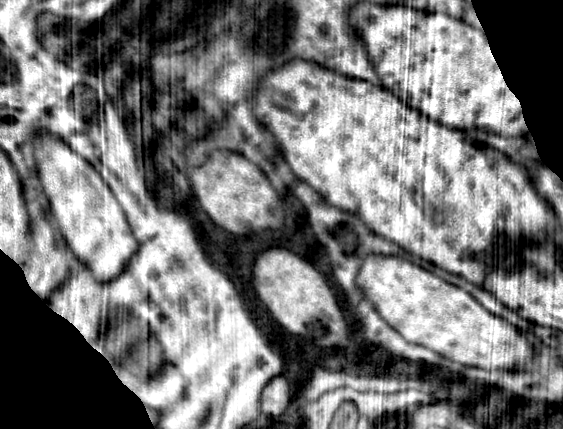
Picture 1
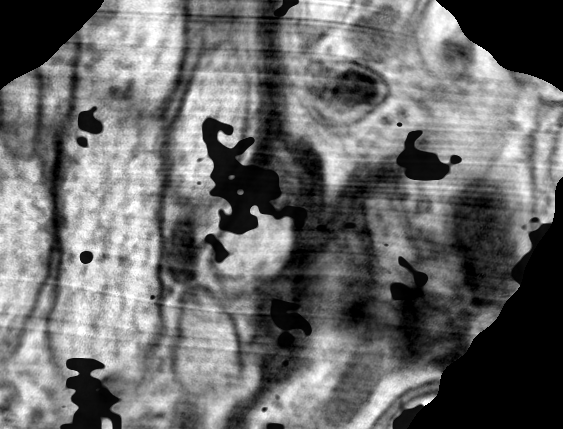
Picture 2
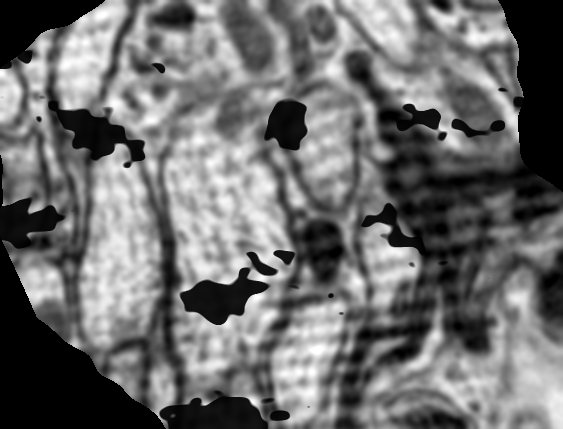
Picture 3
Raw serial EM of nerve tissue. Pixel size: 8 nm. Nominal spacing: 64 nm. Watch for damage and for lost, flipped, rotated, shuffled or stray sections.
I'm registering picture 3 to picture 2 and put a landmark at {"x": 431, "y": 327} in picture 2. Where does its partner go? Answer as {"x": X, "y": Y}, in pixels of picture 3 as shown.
{"x": 547, "y": 191}

